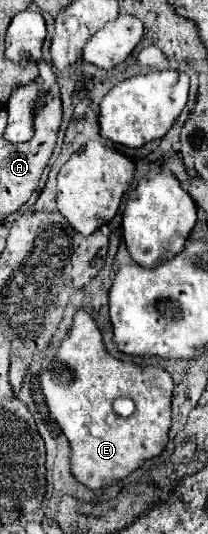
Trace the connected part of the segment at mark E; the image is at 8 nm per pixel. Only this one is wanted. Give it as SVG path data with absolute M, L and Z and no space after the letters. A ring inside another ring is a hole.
M78 309L74 315L74 325L62 341L56 355L46 357L40 373L42 391L46 395L48 409L72 447L72 473L74 477L90 487L110 487L120 479L126 479L132 471L144 465L144 461L158 457L168 443L170 429L170 399L172 399L172 377L160 367L140 367L134 363L114 359L102 343L102 335L94 319Z

